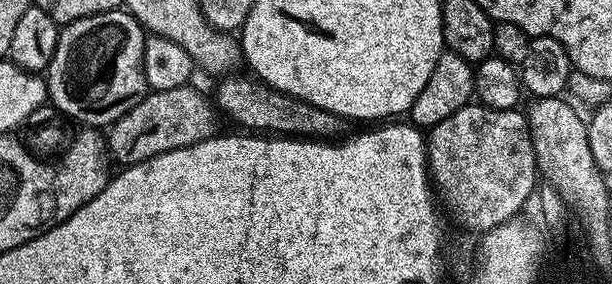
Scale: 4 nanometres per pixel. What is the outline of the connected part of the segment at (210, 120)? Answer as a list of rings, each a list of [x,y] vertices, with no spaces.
[[[191,84],[178,87],[174,91],[152,91],[145,95],[126,115],[122,115],[111,126],[106,144],[111,156],[121,162],[121,166],[137,165],[139,161],[154,159],[166,151],[178,151],[194,143],[217,136],[216,113],[218,109],[211,100],[208,101],[192,89]]]

